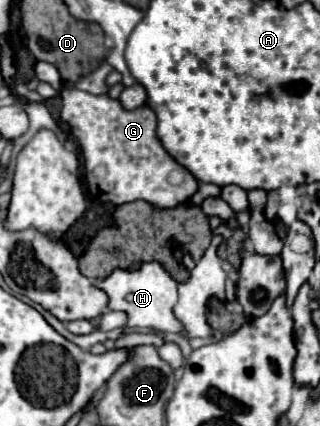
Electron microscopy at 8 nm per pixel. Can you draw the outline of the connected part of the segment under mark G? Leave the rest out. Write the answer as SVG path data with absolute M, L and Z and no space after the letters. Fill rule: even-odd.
M75 87L63 89L61 97L61 119L71 127L85 159L87 189L97 193L101 201L123 205L141 199L157 209L171 209L189 201L193 193L197 193L199 181L159 143L155 135L157 119L149 105L127 111L119 99L91 95Z

